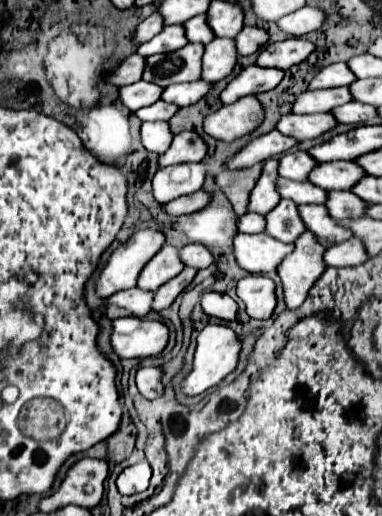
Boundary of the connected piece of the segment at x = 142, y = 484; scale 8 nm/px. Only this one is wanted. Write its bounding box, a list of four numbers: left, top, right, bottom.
[116,460,152,496]

